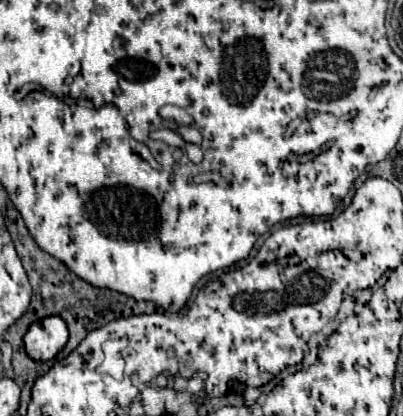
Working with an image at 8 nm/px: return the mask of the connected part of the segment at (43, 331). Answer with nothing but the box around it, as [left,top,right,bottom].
[24,315,68,361]

